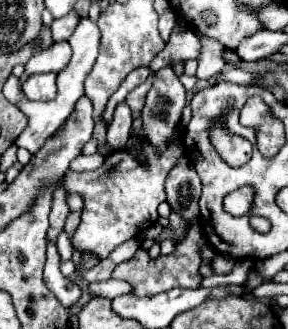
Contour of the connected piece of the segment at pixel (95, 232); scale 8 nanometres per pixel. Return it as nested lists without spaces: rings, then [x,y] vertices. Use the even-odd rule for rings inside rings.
[[[177,138],[167,140],[167,150],[163,152],[157,152],[149,140],[143,140],[143,160],[133,156],[131,150],[115,150],[107,154],[105,164],[93,172],[69,170],[63,176],[63,186],[69,194],[81,194],[85,202],[81,210],[81,224],[71,238],[73,248],[107,258],[121,242],[135,238],[153,226],[159,218],[157,206],[165,200],[163,180],[183,154],[183,144]]]

